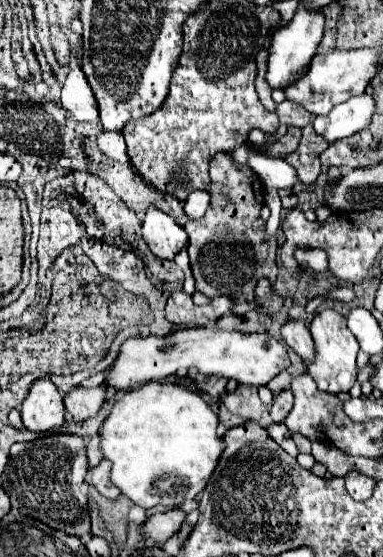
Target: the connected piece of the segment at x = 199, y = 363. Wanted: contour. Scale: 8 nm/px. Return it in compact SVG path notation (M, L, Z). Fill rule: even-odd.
M179 329L163 337L135 337L121 345L117 361L111 365L105 383L115 389L135 389L149 381L175 375L179 369L197 369L205 377L225 377L243 385L267 385L275 375L289 367L289 355L281 341L269 333Z

